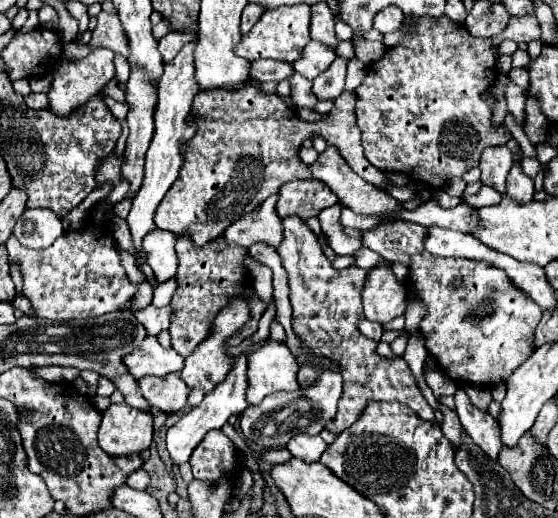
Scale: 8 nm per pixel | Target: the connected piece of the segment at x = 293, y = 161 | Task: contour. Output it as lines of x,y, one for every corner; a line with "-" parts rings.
255,86
237,92
219,88
203,90
193,100
188,120
197,122
197,132
181,148
185,162
155,212
155,224
173,234
189,234
195,244
207,244
219,238
229,224
247,212
247,208
253,210
271,194
277,194
285,182
311,178
309,166
299,158
299,148
303,140
315,134
325,138
328,145
336,146
345,162
363,180
377,188
389,186
385,174
363,156
361,132
355,124
353,92
343,92
327,118
309,124
277,94
265,94

